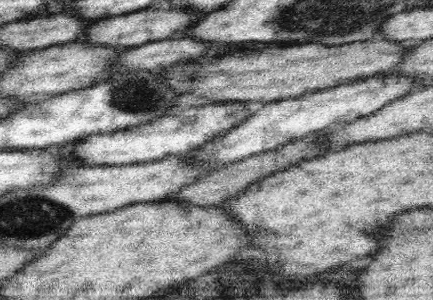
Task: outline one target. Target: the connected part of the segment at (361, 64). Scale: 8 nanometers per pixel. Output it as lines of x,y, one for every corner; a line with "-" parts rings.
377,36
366,41
339,46
325,46
319,43
277,46
261,52
235,54
235,56
213,58
213,60
209,60
209,56
203,56
201,60
169,66
162,70
163,75
167,75
167,87
179,93
179,96
186,94
199,98
214,96
217,102
243,101
245,103
260,100
266,104
323,91
373,74
392,72
403,62
405,52
409,52
415,44

